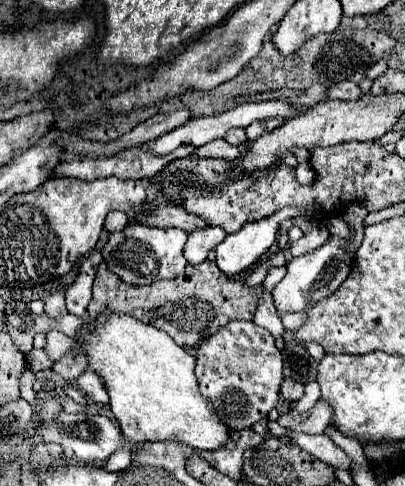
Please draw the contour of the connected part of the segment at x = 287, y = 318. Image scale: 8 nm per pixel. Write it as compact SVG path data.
M285 312L285 314L281 314L281 322L287 330L297 330L301 324L305 324L305 312L299 312L299 314Z

